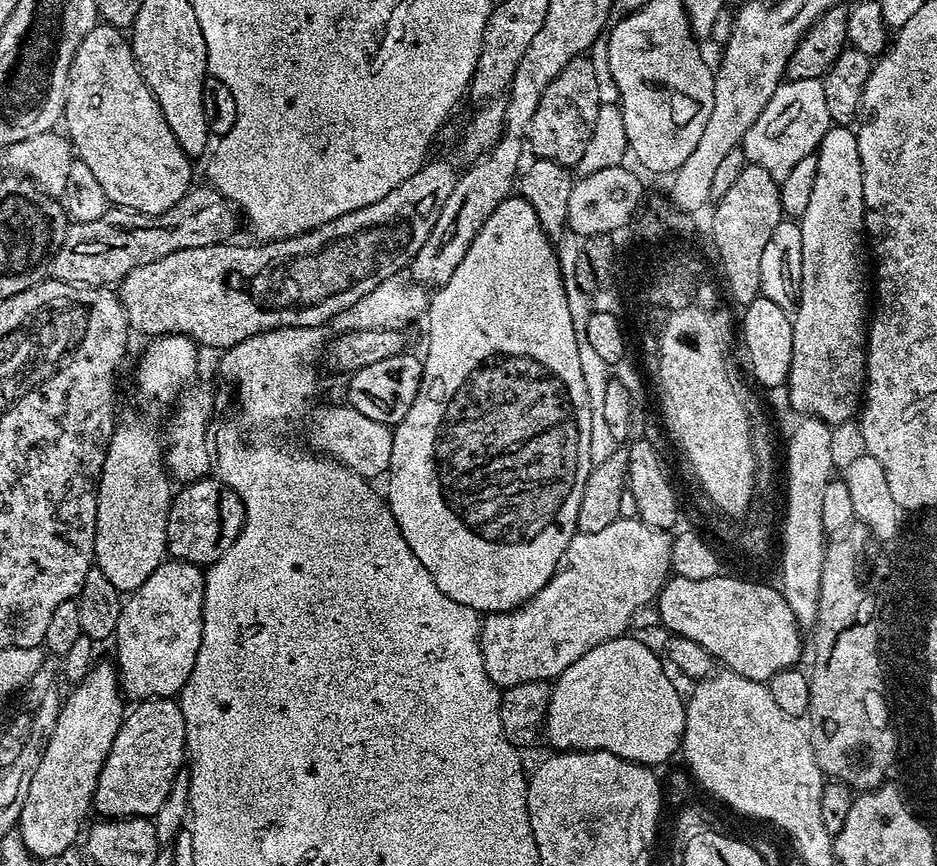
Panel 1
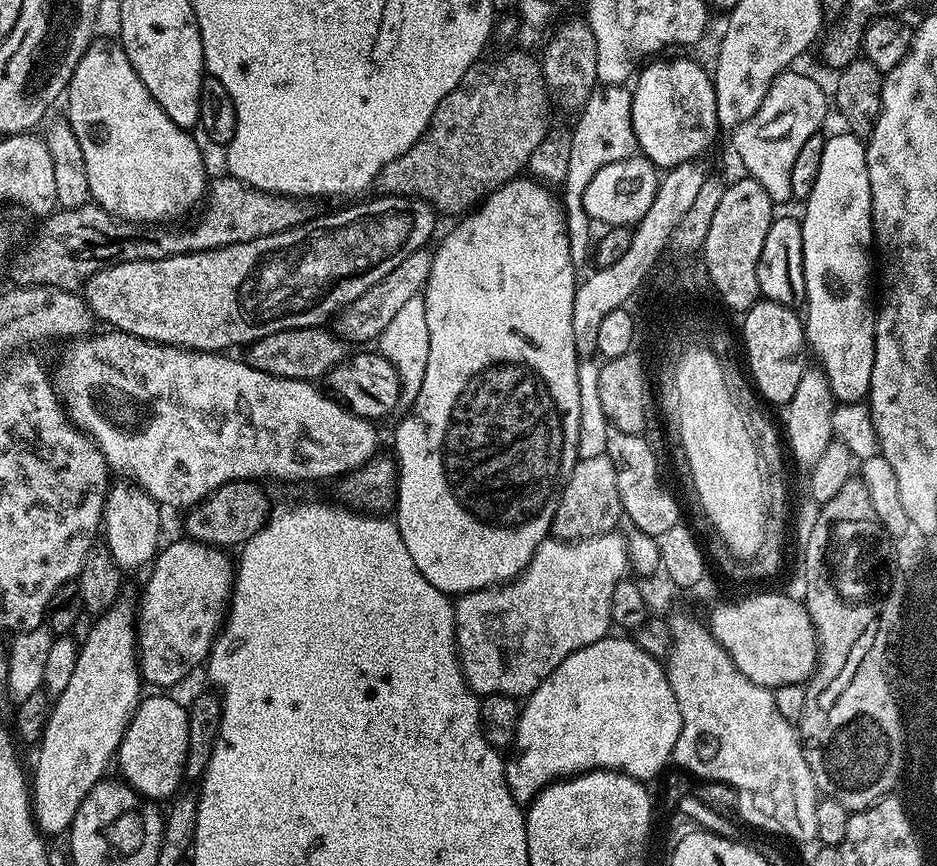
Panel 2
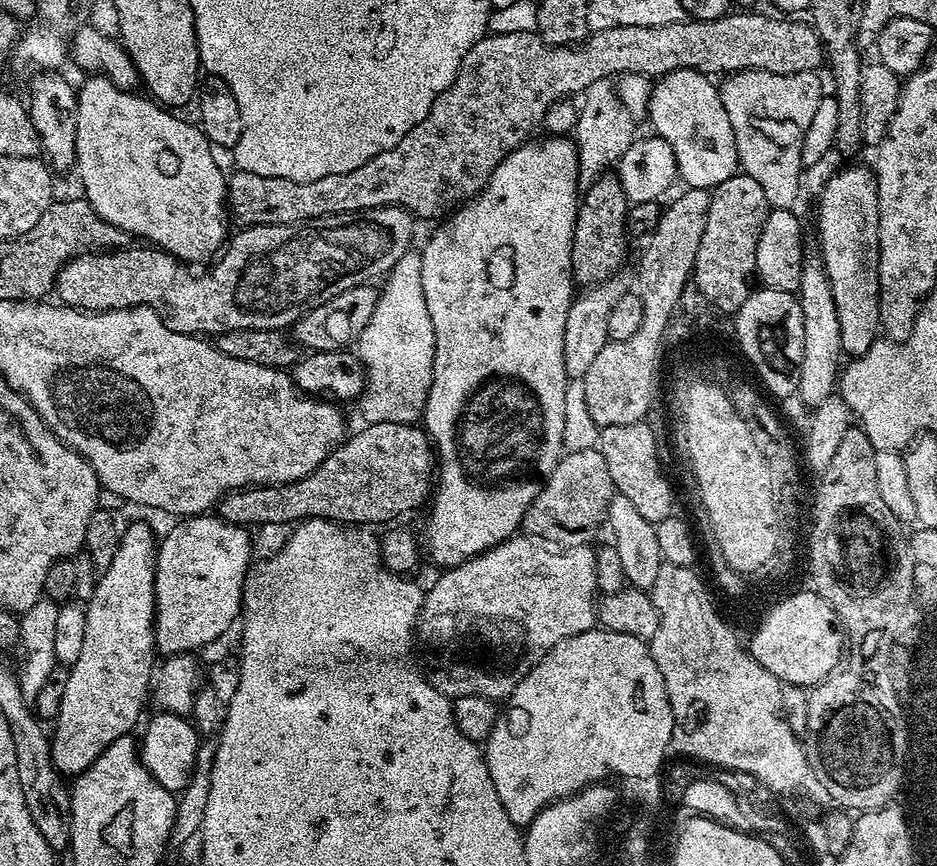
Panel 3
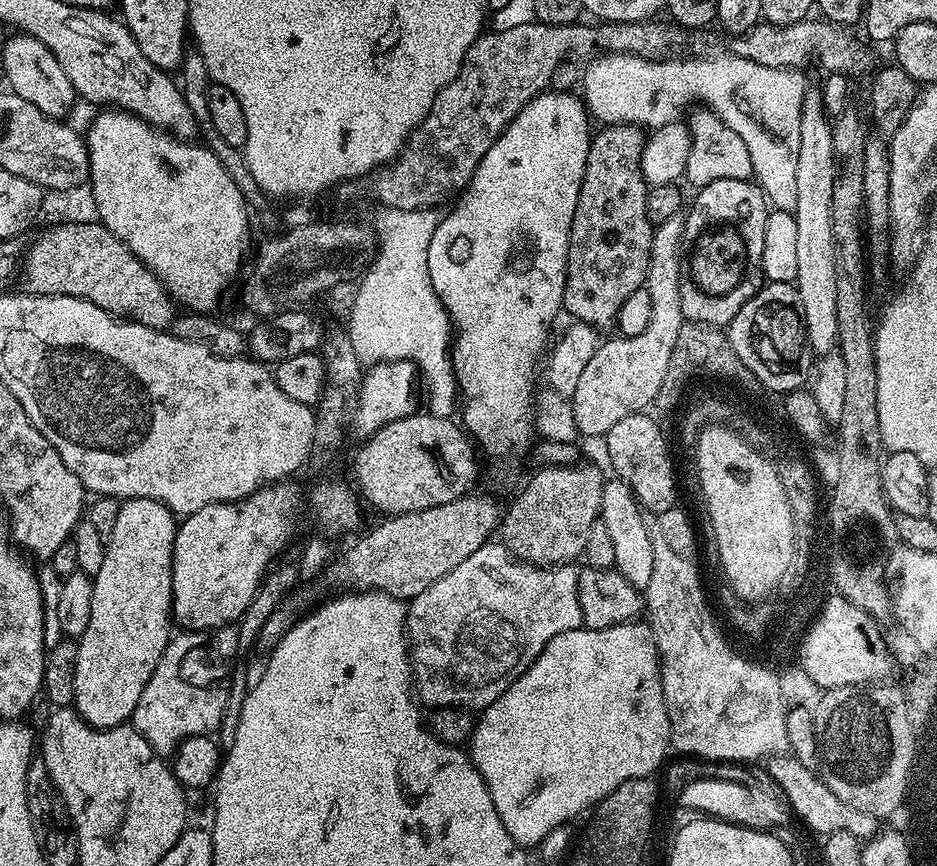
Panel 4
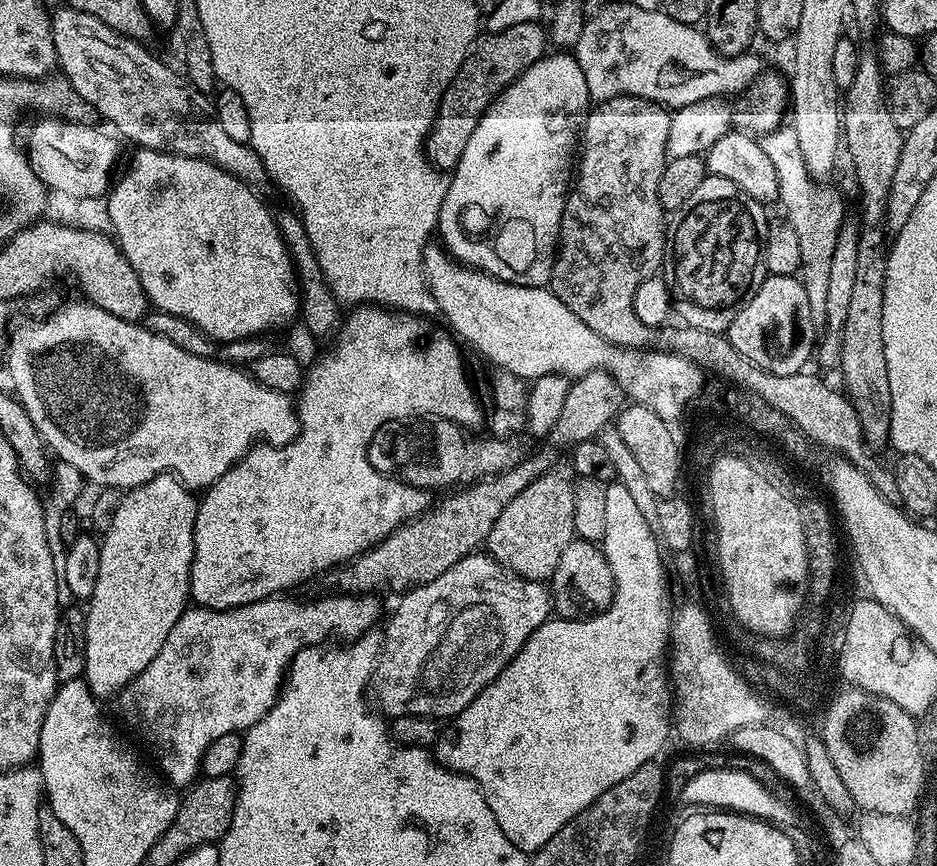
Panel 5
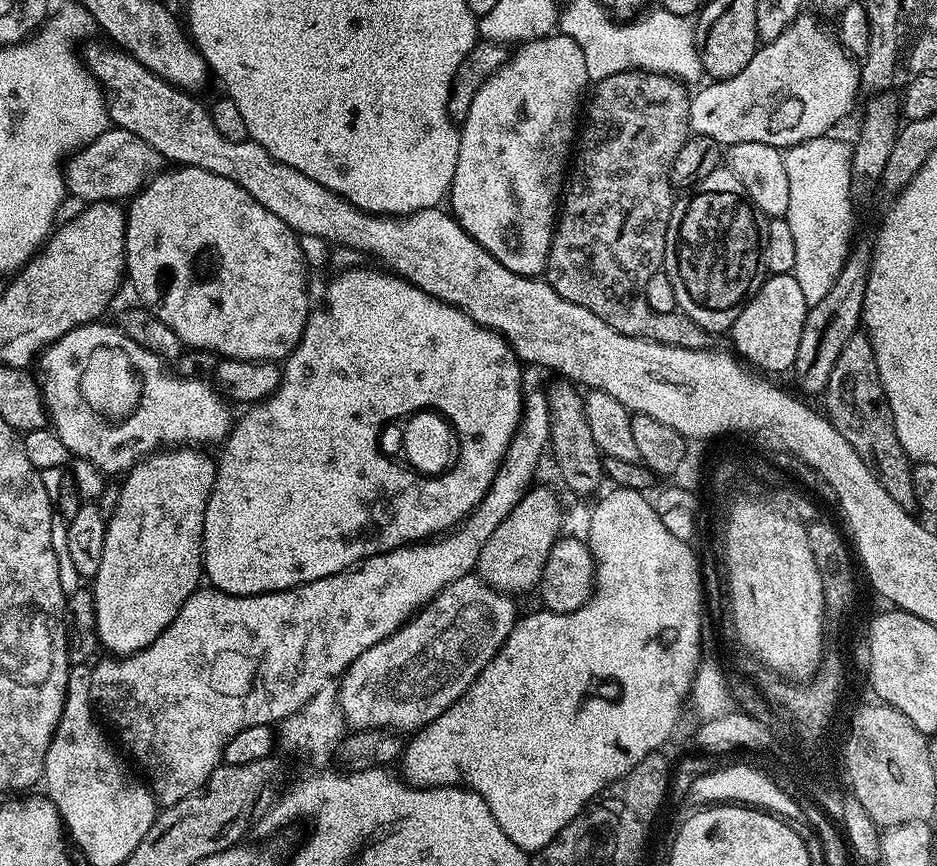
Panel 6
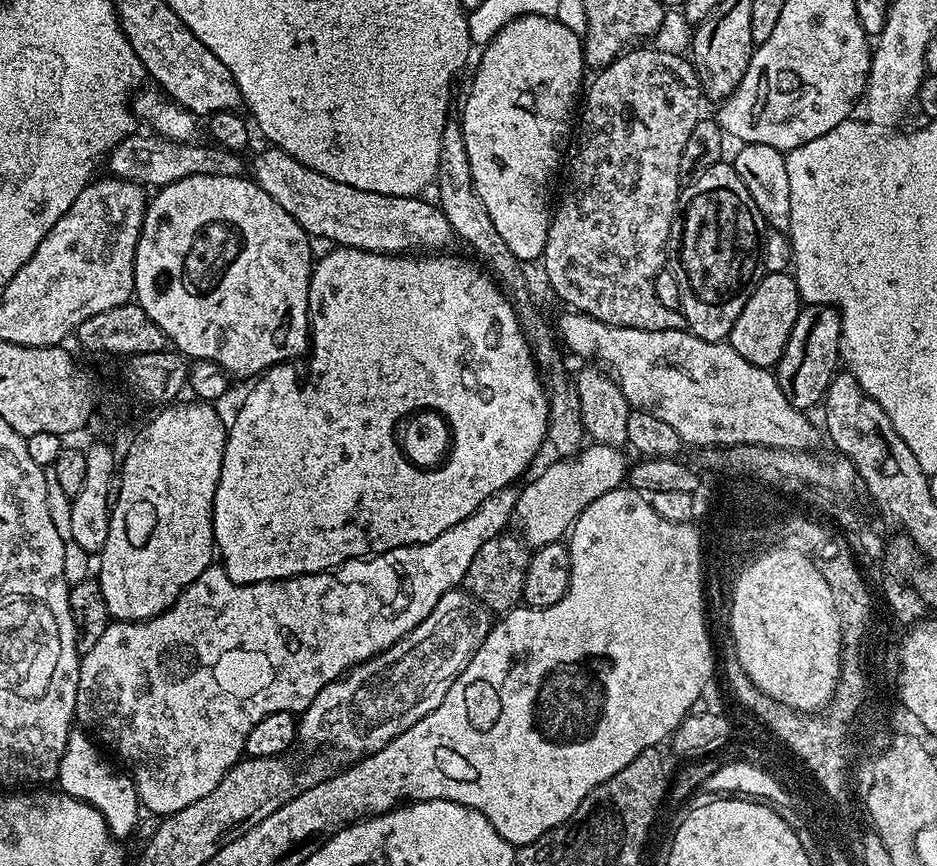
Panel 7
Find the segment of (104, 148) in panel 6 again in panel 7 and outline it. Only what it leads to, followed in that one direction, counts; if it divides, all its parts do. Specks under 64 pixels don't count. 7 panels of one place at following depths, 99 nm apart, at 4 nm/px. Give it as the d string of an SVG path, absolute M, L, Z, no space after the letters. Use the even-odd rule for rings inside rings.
M133 134L125 138L106 157L106 165L117 180L129 180L141 186L153 184L153 189L159 190L191 176L241 176L245 173L246 162L241 155L227 152L225 148L207 146L201 142L182 144L173 140L164 140L155 134L140 136Z

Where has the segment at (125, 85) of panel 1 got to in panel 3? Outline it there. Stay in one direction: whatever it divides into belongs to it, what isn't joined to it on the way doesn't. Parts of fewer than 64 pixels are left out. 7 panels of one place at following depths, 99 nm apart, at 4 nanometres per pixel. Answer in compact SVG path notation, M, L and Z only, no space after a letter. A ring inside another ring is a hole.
M92 74L87 77L84 85L79 85L76 93L78 102L78 138L76 139L76 166L75 171L80 172L80 184L84 187L83 199L87 200L93 210L106 222L118 226L122 231L128 233L129 237L141 236L141 241L155 246L161 252L168 252L177 260L189 265L200 266L203 260L211 261L225 247L226 235L224 236L224 212L226 216L226 197L228 185L226 183L226 172L220 169L216 161L217 153L214 145L206 138L206 134L200 129L199 123L183 120L180 114L161 106L157 101L141 94L139 91L119 88L110 82L108 77Z

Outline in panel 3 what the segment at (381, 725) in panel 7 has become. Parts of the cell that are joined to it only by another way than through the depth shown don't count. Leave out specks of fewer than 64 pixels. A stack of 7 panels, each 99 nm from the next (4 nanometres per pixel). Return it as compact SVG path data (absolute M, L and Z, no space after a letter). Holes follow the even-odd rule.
M517 534L510 540L503 540L498 547L492 548L488 552L483 552L480 556L471 556L454 568L441 571L440 577L424 593L424 607L422 609L422 624L428 627L428 636L432 639L432 644L436 647L436 673L431 673L430 679L436 688L444 696L455 698L458 696L481 696L487 700L503 701L511 696L512 692L530 674L530 670L542 659L545 654L558 642L562 642L571 636L581 636L584 632L593 631L598 620L598 589L595 578L595 556L597 549L592 546L571 548L565 547L564 552L551 552L548 548L543 548L541 542L536 538L529 538L524 534Z

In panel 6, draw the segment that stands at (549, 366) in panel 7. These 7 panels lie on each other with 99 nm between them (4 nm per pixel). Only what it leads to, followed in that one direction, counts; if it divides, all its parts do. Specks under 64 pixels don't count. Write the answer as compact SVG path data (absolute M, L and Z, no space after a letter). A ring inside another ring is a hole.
M563 378L553 380L556 381L544 390L551 424L548 452L550 458L552 454L554 466L569 490L580 496L586 496L592 493L604 478L600 451L594 442L589 423L586 422L581 391L569 380Z

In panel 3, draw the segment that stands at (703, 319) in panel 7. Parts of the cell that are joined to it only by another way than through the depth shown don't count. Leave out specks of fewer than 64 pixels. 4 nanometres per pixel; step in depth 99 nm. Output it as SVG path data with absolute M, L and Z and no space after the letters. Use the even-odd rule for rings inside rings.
M743 174L731 176L710 193L706 226L692 268L694 285L706 296L713 309L735 314L742 302L746 302L750 291L748 283L754 280L756 243L758 234L762 234L762 222L768 217L770 205L766 194L762 194L762 186Z

